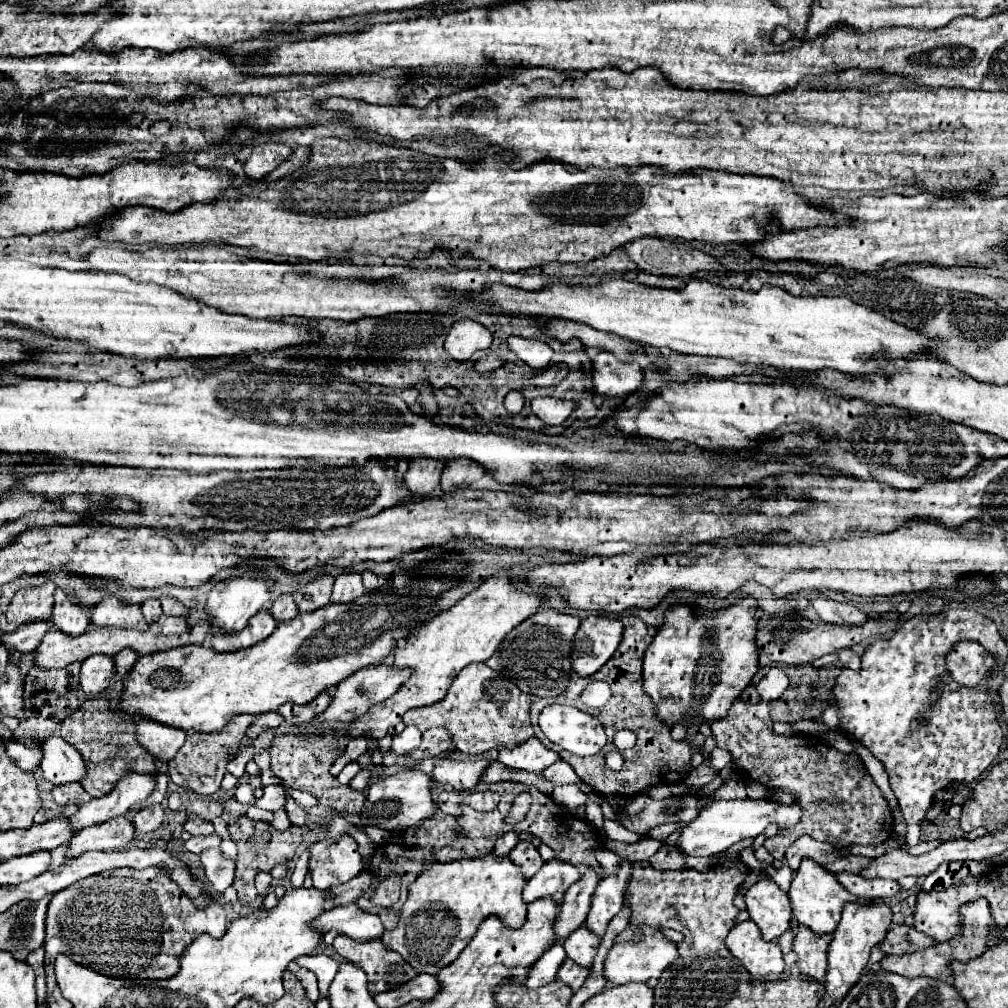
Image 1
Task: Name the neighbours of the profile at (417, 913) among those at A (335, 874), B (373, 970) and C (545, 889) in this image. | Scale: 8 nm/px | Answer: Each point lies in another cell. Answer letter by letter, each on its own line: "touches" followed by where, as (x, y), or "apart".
A: apart
B: touches (398, 955)
C: touches (522, 892)

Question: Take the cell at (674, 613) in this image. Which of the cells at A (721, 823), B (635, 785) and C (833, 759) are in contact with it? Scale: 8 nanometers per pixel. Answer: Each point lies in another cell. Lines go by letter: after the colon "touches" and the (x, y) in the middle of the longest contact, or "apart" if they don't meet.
A: apart
B: touches (643, 687)
C: touches (727, 711)

